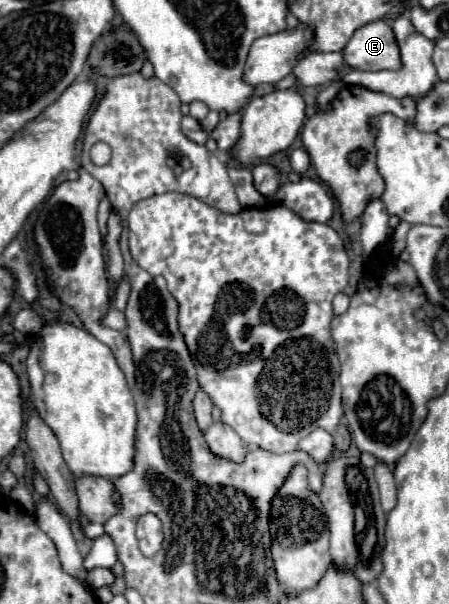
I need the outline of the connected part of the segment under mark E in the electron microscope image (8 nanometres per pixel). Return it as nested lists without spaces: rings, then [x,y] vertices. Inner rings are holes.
[[[381,19],[359,27],[343,47],[341,55],[353,69],[381,71],[401,67],[395,35],[391,27]]]

